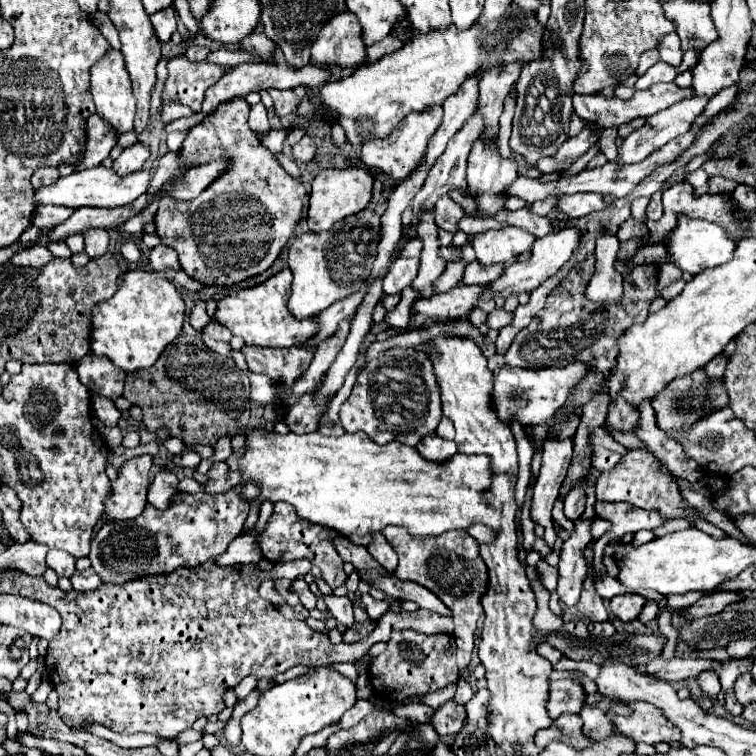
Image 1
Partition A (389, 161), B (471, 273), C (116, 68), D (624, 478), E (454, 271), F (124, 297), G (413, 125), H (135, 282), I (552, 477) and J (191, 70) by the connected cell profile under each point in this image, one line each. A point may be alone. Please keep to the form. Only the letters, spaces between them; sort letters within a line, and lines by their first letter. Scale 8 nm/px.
A G
B
C
D
E
F H
I
J

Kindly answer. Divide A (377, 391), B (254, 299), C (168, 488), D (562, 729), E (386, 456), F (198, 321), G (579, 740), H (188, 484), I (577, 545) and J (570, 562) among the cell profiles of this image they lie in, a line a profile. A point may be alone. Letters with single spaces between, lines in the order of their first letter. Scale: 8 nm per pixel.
A
B
C
D G
E
F
H
I J

